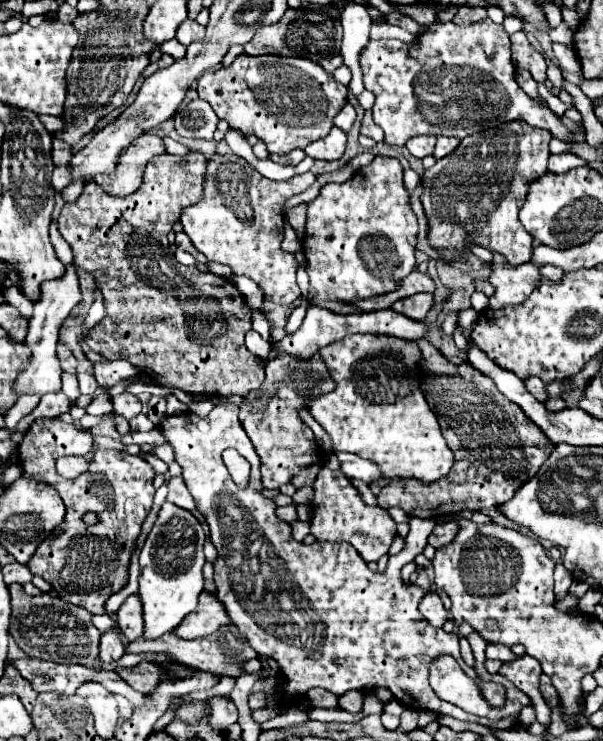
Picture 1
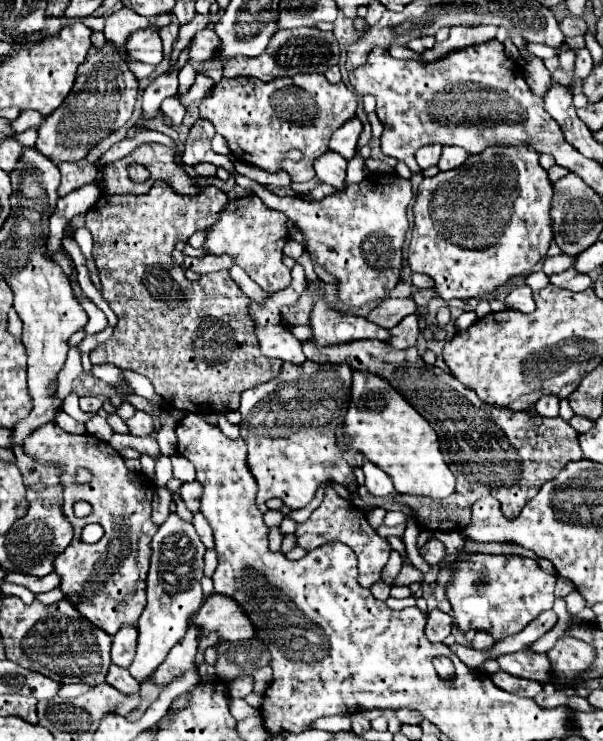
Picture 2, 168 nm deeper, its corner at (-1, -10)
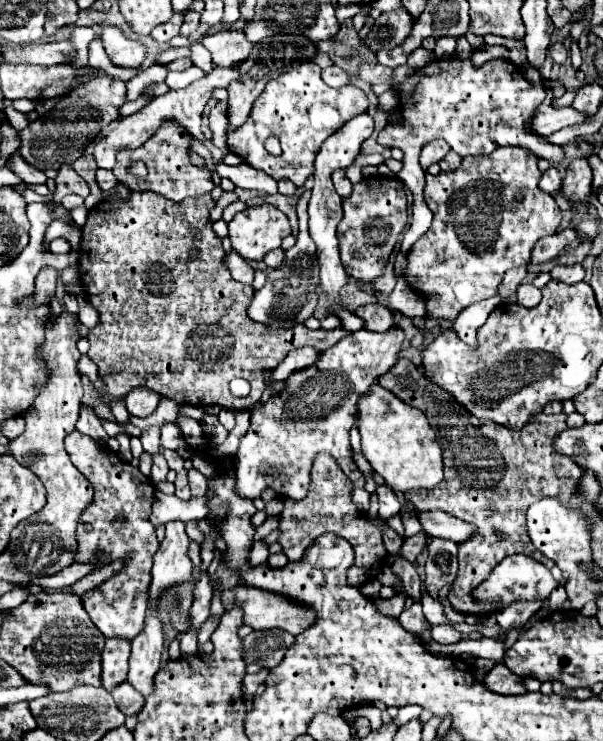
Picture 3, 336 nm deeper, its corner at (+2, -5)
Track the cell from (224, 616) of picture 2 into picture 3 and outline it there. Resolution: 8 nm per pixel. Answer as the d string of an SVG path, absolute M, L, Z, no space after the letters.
M236 586L230 590L222 590L222 606L226 612L240 608L244 614L244 624L250 626L252 630L272 630L272 628L280 628L286 630L290 634L300 634L300 630L308 628L308 622L312 622L312 610L302 610L302 606L292 606L292 602L288 602L286 598L280 598L278 594L268 594L266 590L256 590L250 586Z

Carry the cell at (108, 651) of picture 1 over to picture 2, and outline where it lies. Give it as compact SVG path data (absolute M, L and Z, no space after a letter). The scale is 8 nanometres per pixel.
M111 665L109 667L109 673L107 673L107 683L111 687L115 687L117 691L125 693L125 695L133 695L139 691L139 683L131 677L131 673L127 669L121 669L117 665Z

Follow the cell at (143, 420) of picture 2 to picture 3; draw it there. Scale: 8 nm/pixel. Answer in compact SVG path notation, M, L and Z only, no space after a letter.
M150 426L148 430L142 430L140 440L142 440L142 446L148 454L156 454L160 450L160 428Z

